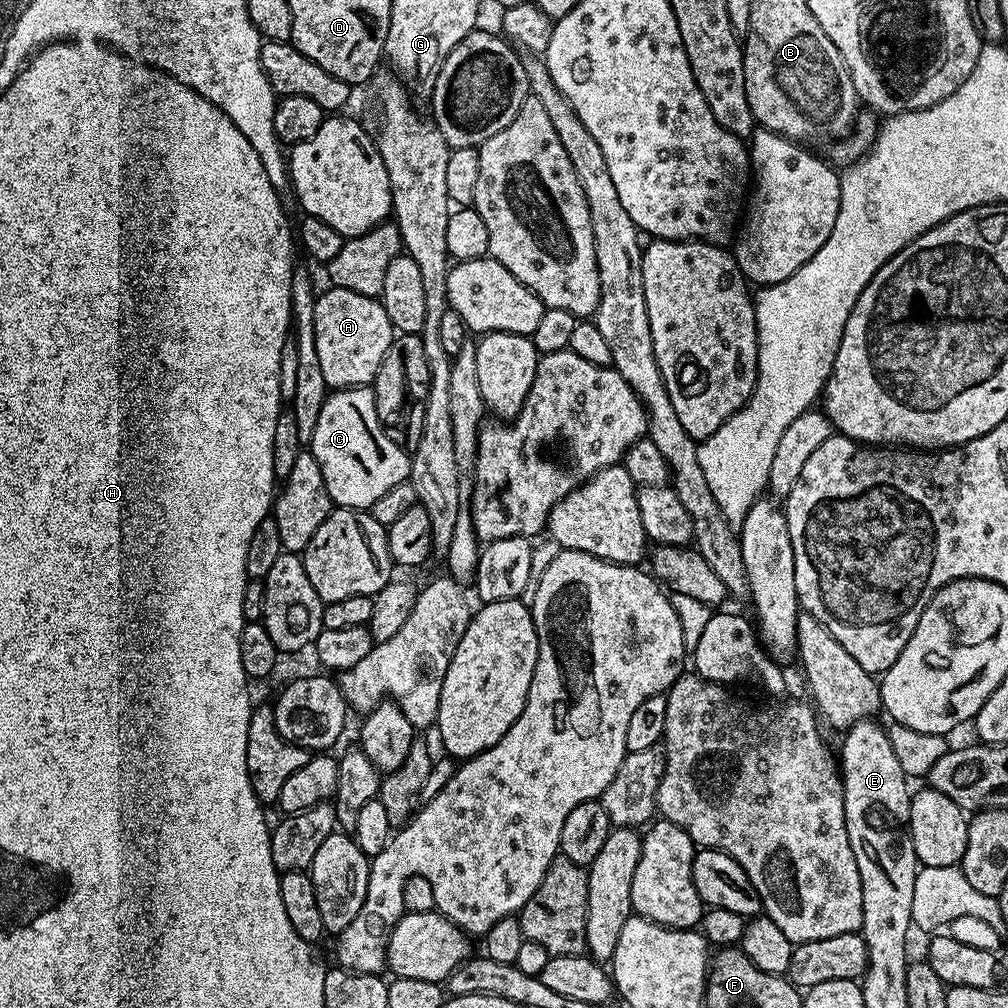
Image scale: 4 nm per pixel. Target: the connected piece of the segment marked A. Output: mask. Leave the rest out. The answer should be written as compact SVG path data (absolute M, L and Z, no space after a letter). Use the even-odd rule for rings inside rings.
M335 286L329 292L319 293L314 306L314 338L316 339L319 365L327 387L332 390L359 388L375 380L394 329L379 299L366 294L354 294Z

